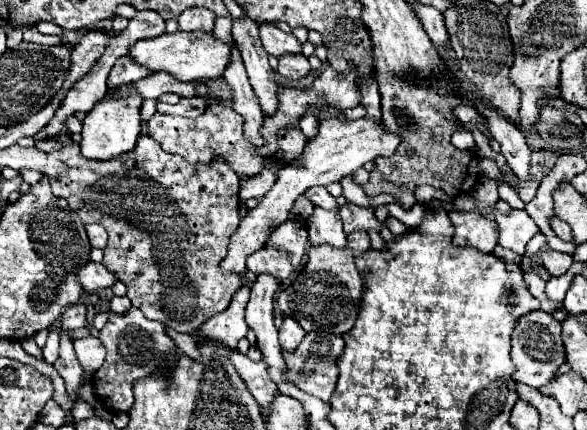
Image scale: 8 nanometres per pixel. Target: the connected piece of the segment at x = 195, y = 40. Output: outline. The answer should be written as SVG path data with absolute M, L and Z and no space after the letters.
M175 32L175 34L163 34L151 40L139 40L137 44L131 46L129 54L133 56L135 62L147 66L153 72L169 72L175 78L183 82L191 82L197 78L219 78L227 64L231 62L231 52L229 44L223 44L221 40L215 40L213 32Z

